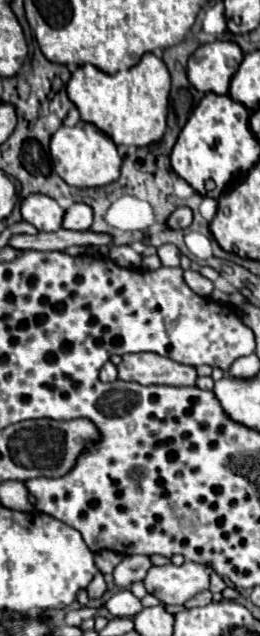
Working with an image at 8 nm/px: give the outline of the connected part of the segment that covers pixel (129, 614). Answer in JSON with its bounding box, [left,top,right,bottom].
[106,590,144,618]

